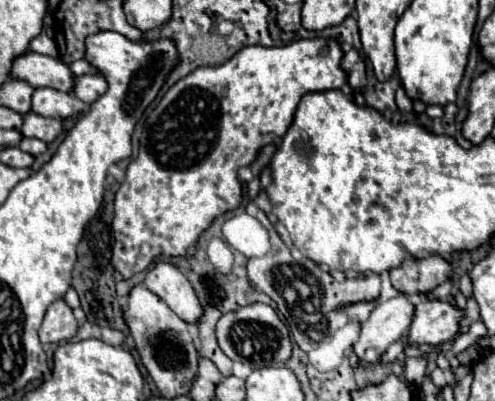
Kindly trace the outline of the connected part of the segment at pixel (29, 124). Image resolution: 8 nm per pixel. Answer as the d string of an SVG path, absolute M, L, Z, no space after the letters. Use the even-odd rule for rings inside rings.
M28 112L28 114L24 114L20 132L26 138L38 138L44 142L52 142L62 132L62 122L56 118L44 118L34 112Z

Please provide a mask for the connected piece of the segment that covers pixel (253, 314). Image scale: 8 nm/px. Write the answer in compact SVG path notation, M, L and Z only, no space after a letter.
M250 304L224 314L216 324L216 338L222 352L230 360L238 360L250 368L284 364L292 352L288 328L280 322L278 314L266 304Z

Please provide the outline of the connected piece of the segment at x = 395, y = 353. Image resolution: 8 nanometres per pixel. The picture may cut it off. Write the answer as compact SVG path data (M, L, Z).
M403 341L394 342L385 352L383 362L403 362L405 360L405 345Z

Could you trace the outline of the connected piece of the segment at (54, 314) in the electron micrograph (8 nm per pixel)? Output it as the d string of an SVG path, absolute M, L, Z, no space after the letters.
M56 300L54 304L50 304L46 318L38 330L40 342L48 344L48 342L70 340L76 336L76 326L78 324L70 306L64 304L64 300Z

